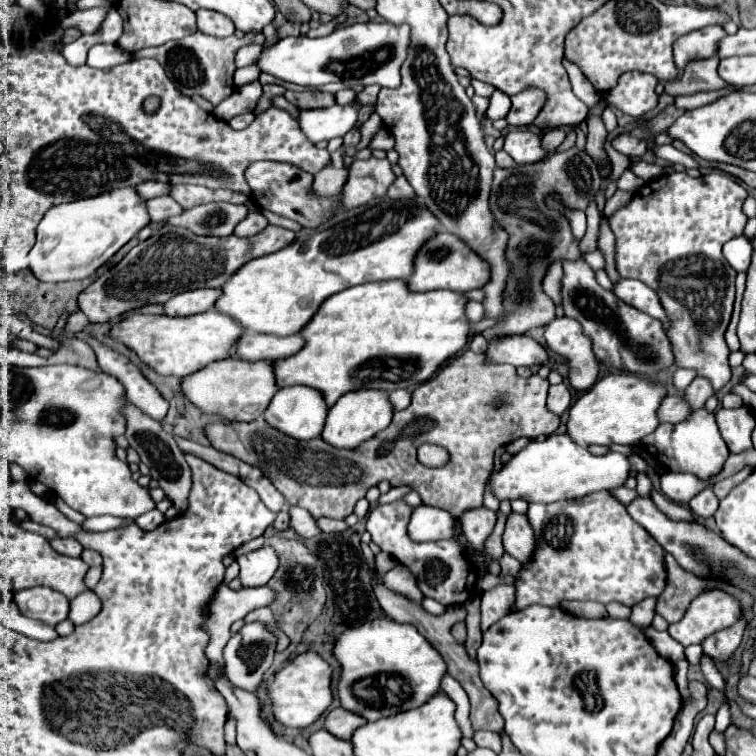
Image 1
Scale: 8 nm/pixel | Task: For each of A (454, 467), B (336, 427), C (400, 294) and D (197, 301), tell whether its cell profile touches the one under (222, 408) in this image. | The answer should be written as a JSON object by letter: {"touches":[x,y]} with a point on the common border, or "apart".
{"A":{"touches":[240,420]},"B":"apart","C":{"touches":[275,375]},"D":"apart"}

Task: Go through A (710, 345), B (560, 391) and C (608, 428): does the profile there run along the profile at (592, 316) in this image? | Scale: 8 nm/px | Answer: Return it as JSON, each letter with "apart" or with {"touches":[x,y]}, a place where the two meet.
{"A":{"touches":[671,347]},"B":"apart","C":{"touches":[637,375]}}

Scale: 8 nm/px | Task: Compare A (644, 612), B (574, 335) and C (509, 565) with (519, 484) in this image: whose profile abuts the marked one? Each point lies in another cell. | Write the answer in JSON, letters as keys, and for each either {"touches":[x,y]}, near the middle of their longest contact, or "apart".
{"A":"apart","B":"apart","C":"apart"}

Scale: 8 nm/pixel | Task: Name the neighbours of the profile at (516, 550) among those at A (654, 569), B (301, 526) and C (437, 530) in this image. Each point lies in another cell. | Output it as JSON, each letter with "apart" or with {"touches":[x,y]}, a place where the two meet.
{"A":{"touches":[533,538]},"B":"apart","C":"apart"}

